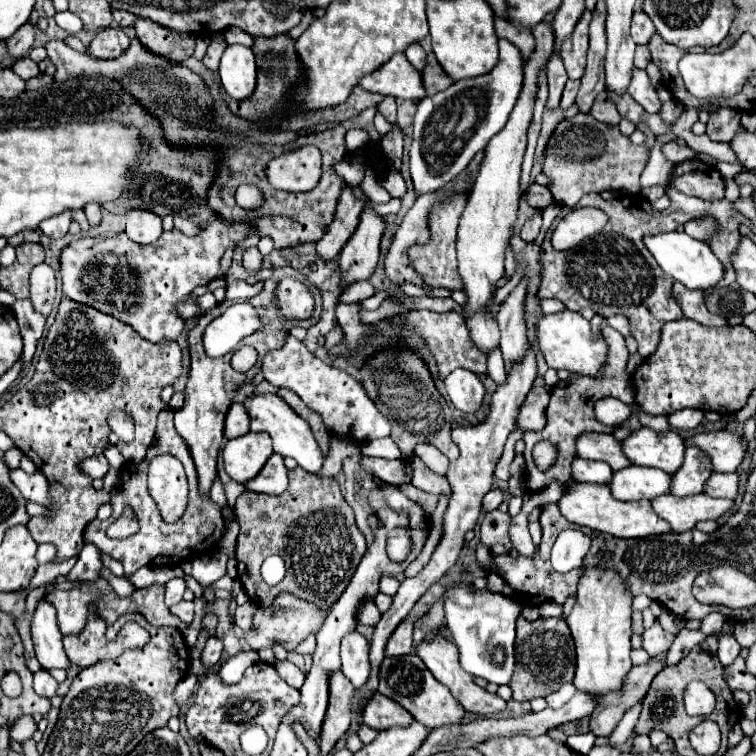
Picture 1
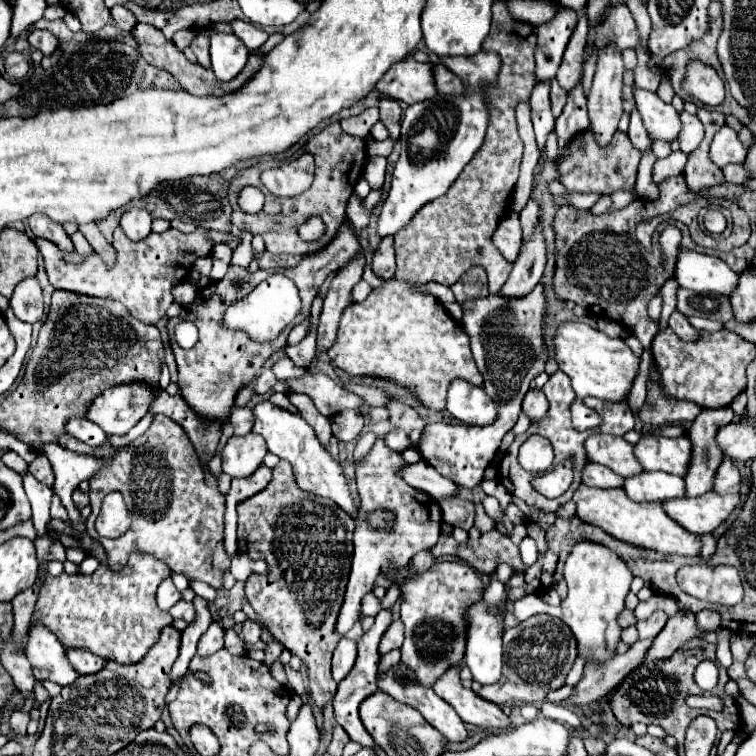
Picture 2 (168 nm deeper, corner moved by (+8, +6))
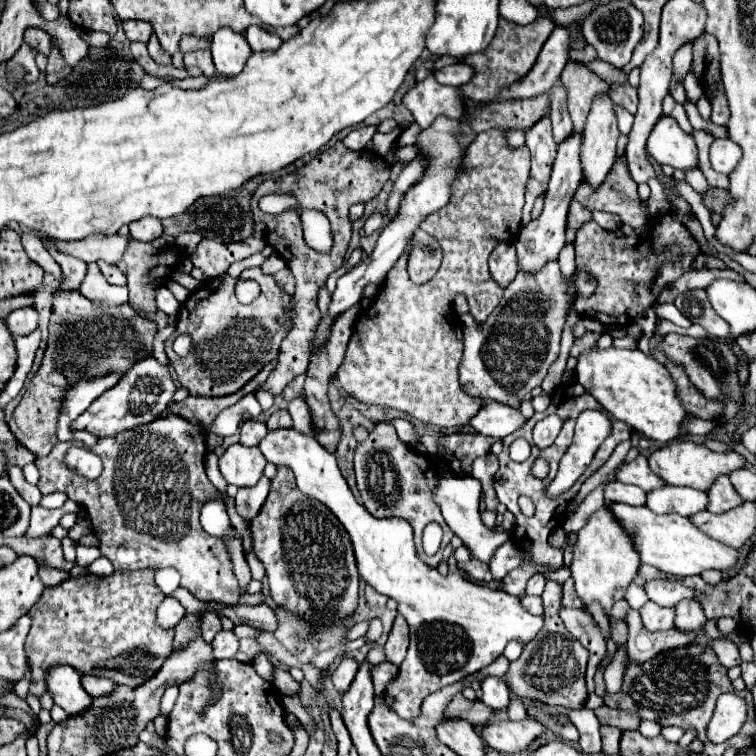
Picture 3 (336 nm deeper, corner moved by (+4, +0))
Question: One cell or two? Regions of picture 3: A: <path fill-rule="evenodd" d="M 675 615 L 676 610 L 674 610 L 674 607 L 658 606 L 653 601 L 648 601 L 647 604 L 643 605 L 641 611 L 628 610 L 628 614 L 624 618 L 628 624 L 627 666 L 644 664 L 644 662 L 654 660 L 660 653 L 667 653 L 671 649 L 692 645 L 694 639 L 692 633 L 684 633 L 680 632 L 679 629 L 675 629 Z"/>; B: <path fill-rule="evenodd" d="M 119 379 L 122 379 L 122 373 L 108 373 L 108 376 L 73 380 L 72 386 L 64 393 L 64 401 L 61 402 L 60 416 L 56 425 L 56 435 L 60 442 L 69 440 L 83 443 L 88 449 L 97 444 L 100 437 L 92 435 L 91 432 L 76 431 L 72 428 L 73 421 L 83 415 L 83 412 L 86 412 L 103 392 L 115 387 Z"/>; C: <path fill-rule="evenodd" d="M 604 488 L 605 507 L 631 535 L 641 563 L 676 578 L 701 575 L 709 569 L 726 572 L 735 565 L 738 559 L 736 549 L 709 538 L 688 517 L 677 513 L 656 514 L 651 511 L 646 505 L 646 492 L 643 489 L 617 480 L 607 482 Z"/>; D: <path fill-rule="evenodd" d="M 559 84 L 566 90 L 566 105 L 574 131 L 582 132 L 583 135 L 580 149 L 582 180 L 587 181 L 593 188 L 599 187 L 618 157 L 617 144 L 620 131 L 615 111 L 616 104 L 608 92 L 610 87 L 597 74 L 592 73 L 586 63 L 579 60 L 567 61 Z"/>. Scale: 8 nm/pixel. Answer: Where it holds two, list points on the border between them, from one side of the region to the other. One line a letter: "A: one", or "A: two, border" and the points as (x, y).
A: two, border (640, 611), (641, 622), (650, 631), (674, 627)
B: one
C: two, border (606, 503), (614, 501), (631, 505), (645, 505)
D: two, border (608, 92), (596, 94), (591, 100), (583, 131)

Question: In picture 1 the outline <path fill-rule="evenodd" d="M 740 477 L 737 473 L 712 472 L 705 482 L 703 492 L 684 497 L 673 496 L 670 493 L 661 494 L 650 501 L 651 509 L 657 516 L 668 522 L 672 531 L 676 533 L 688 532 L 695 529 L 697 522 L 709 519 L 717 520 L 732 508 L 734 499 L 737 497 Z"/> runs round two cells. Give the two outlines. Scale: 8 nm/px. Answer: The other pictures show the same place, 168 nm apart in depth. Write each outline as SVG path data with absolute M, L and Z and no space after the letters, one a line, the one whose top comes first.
M712 472L703 487L703 493L713 498L735 499L740 477L737 473Z
M703 492L684 497L668 493L650 503L655 514L668 522L672 531L680 533L695 529L699 521L717 520L732 508L734 499L713 498Z

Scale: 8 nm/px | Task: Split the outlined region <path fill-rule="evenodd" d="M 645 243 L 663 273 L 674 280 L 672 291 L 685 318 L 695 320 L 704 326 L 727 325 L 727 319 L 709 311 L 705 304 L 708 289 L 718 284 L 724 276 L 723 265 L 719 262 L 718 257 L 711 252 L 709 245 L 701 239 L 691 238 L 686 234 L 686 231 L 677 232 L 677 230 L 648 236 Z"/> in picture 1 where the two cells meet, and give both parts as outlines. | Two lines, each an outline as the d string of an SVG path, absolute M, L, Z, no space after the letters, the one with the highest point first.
M663 232L646 237L646 247L659 264L665 275L669 276L676 282L680 282L686 288L700 289L708 291L710 287L715 286L724 276L723 265L718 257L711 252L709 245L701 239L691 238L684 232Z
M674 281L672 291L675 301L681 306L685 318L695 320L704 326L718 327L720 325L727 325L727 319L719 314L714 314L706 307L706 291L686 288L683 284L676 281Z

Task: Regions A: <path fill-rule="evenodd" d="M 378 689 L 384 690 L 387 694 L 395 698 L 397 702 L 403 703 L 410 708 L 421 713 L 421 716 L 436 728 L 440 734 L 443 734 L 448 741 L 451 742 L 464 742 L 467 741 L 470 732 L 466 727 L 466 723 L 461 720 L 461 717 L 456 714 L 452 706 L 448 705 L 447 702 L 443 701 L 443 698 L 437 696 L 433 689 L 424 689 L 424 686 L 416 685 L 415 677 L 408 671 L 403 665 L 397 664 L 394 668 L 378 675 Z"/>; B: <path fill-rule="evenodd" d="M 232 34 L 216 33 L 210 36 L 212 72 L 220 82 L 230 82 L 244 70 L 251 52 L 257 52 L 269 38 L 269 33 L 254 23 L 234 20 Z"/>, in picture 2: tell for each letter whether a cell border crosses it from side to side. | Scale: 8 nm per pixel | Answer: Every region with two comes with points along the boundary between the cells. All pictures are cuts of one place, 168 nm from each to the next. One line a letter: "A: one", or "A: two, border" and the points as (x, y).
A: one
B: two, border (232, 33), (242, 42), (251, 51)

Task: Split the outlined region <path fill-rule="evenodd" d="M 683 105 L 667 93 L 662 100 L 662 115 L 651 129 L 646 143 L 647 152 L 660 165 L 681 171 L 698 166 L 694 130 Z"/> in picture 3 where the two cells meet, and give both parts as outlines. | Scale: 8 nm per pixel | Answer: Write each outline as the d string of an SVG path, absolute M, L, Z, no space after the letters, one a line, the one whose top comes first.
M667 93L662 100L662 114L675 118L683 131L693 133L693 126L691 122L689 122L687 112L685 108L683 108L683 105L684 104L680 104L680 102L676 102L670 93Z
M662 114L647 139L646 149L660 165L684 171L698 166L697 146L692 133L679 127L677 120Z

